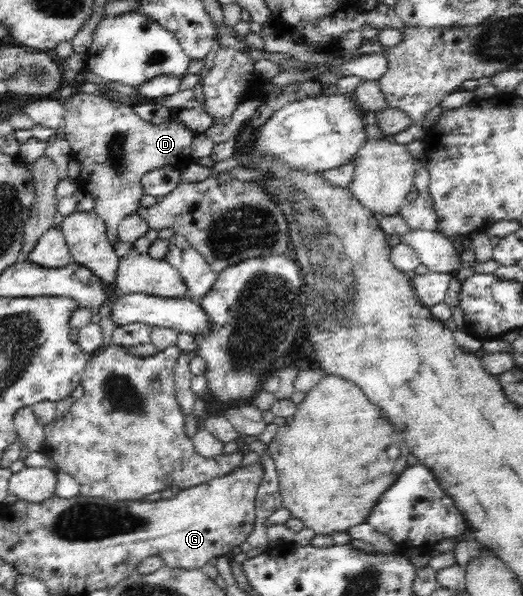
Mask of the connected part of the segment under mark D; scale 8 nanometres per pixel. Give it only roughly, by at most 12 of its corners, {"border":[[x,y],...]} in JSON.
{"border":[[66,93],[65,139],[107,241],[142,177],[195,163],[197,133],[105,96]]}

